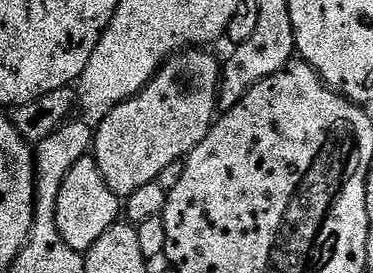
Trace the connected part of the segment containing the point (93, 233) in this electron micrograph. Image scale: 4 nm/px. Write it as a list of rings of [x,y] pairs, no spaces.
[[[88,153],[65,173],[65,181],[61,184],[61,193],[57,193],[57,230],[61,233],[61,241],[69,245],[69,249],[86,253],[105,229],[109,229],[121,219],[121,199],[105,185],[105,177],[101,177],[101,169],[97,169],[94,154]]]

